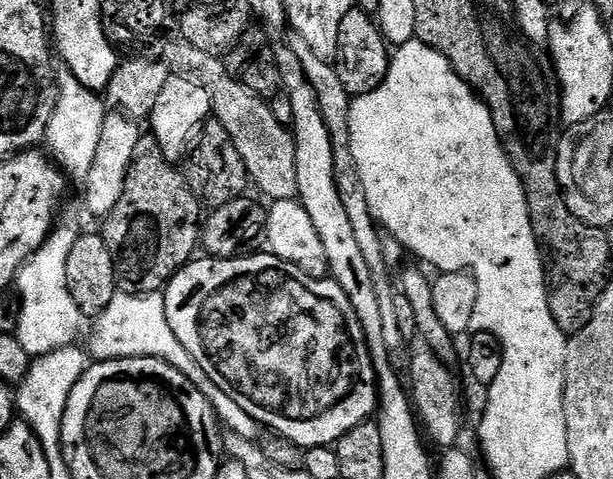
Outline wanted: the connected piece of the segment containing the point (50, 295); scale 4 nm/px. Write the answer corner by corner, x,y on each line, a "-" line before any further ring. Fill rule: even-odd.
56,228
46,243
19,270
17,336
23,350
33,359
66,345
76,344
81,314
77,303
73,303
69,295
69,283
65,275
65,263
69,263
69,251
73,251
76,236
76,230

